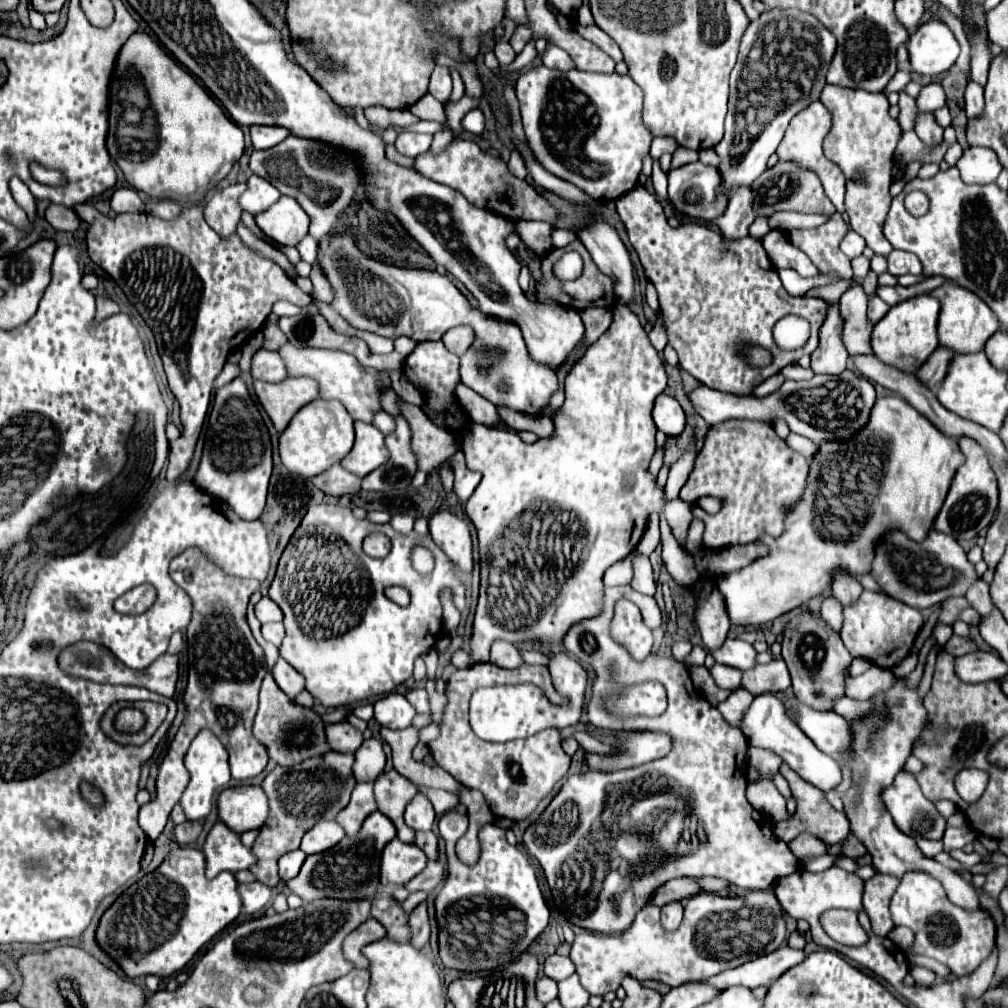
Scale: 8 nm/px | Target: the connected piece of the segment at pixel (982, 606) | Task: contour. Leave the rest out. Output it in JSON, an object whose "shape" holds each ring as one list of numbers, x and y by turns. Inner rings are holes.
{"shape":[[982,579,972,583,972,587,966,591,966,599,980,615,988,615,994,609,990,595,988,595,988,585]]}

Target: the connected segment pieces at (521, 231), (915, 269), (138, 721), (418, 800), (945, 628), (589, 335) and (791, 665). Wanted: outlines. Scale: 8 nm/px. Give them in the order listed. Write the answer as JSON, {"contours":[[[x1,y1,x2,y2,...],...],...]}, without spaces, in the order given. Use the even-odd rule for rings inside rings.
{"contours":[[[516,221,516,233,540,257,548,255,548,251,552,249,552,243,550,243,552,225,550,223,544,223,544,221]],[[892,251,888,255,888,273,900,277,906,273,912,275,922,275,922,263,916,255,908,253,908,251]],[[122,709,116,715,116,729,120,731,138,731,144,725,144,715,136,709]],[[418,793,412,799,412,803,408,803,404,813,406,825,412,827,414,831,430,831,434,825,434,819,436,819,436,813,432,809,432,803,422,793]],[[937,622,933,628,933,635,941,647,941,651,944,649,947,641,951,638,953,629,950,625]],[[588,307,580,311,580,317,586,325,586,335,584,335,584,345,578,351,578,359,584,355,584,349,590,347,612,323,612,309,600,309,600,307]],[[810,611,790,619,782,633,782,657,792,677,794,695,802,703,808,703,814,709,832,709,834,699,844,695,846,667,850,665,852,657,840,635,832,631,824,619,812,615]]]}

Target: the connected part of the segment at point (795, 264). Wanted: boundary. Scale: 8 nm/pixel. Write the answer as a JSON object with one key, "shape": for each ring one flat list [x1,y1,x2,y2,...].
{"shape":[[770,231,762,239,762,245,776,269,794,269,802,277,818,275,818,269,810,263,808,255,804,255,798,247,794,247,782,231]]}

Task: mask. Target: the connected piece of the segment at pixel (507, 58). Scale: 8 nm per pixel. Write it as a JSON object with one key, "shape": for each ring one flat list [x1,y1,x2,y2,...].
{"shape":[[507,42,496,43,493,51,498,59,500,67,507,66,509,63,512,63,516,57,510,43]]}

